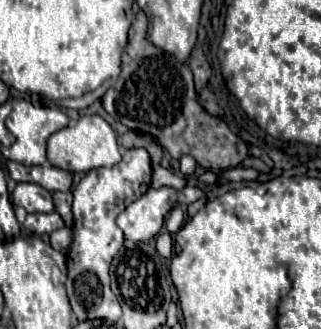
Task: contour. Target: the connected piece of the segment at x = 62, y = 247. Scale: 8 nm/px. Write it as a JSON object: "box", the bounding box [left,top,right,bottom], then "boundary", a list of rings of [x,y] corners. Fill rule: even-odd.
{"box":[50,227,72,255],"boundary":[[[62,227],[50,235],[50,245],[64,255],[68,253],[70,243],[72,243],[72,229],[70,227]]]}

